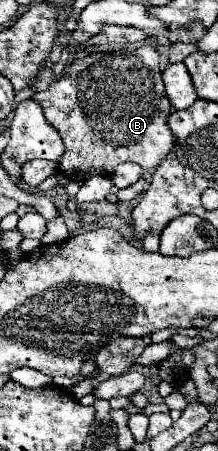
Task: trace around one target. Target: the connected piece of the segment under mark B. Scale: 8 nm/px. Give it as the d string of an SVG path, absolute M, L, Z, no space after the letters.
M149 43L109 53L103 51L87 53L81 59L75 59L67 67L65 75L57 79L47 91L35 93L33 101L37 101L43 107L45 119L59 131L65 143L65 153L57 163L57 167L59 173L63 173L73 181L85 181L91 175L109 177L115 171L115 167L125 161L139 163L143 169L155 169L175 145L175 137L167 123L171 115L171 103L165 95L161 79L159 53L155 45Z

